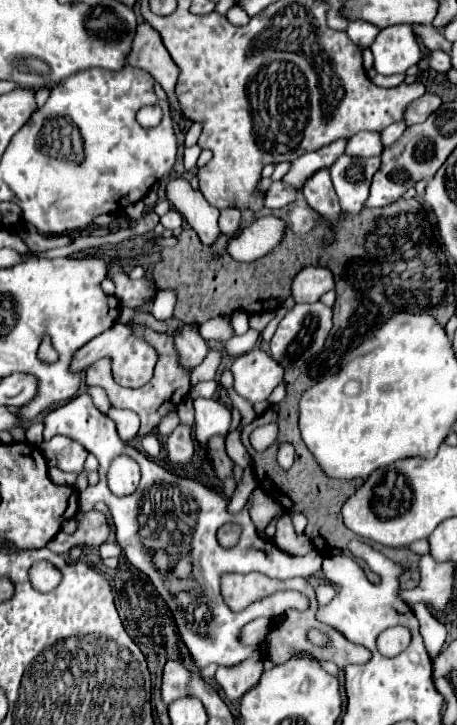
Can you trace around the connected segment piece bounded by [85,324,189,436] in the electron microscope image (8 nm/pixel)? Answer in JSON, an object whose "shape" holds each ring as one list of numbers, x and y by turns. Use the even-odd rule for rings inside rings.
{"shape":[[127,324,127,326,133,330,133,334,139,334,139,338,147,338,147,342,155,348,159,358,157,358,157,364,155,364,153,378,145,386,141,386,141,388,123,388,123,386,119,386,113,380,111,360,109,358,101,358,93,366,89,366,89,370,85,374,85,382,87,382,87,386,103,388,107,392,107,396,109,396,111,406,133,410,141,418,139,436,145,436,145,434,149,434,149,432,153,432,157,428,157,424,161,422,161,418,167,412,177,410,177,406,183,402,183,398,189,392,189,372,179,366,177,354,175,354,175,346,173,346,173,338,169,334,159,334,159,332,155,332,155,330,147,328,147,326,141,326,141,324]]}

